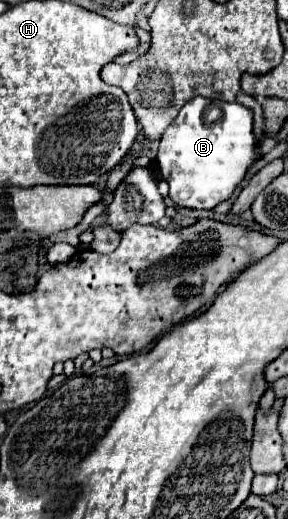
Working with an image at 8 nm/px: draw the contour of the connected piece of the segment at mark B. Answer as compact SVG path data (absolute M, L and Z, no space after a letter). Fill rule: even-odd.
M196 96L184 104L160 138L158 166L162 178L170 184L170 198L176 206L214 208L232 196L254 162L252 110L238 102L224 102Z

